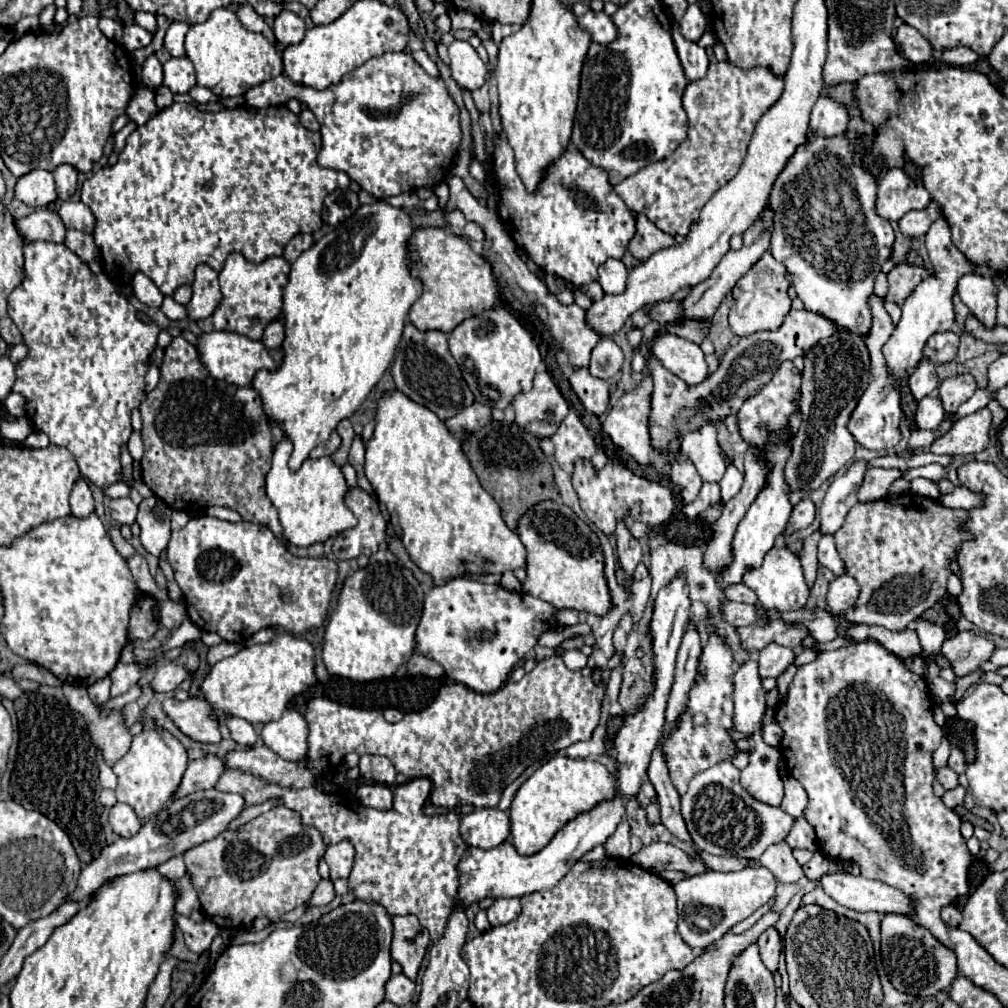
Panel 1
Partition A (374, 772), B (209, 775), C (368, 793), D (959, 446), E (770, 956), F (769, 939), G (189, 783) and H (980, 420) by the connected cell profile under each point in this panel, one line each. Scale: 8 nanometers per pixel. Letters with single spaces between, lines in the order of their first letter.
A
B G
C
D H
E F

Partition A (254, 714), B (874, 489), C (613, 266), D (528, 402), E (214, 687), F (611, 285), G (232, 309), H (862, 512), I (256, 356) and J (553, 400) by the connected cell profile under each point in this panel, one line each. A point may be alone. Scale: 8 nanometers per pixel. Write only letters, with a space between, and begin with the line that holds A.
A E
B
C F
D J
G
H
I

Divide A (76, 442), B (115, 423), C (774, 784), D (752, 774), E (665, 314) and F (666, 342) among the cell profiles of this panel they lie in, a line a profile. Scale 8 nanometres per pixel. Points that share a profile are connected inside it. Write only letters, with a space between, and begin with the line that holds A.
A B
C D
E
F

